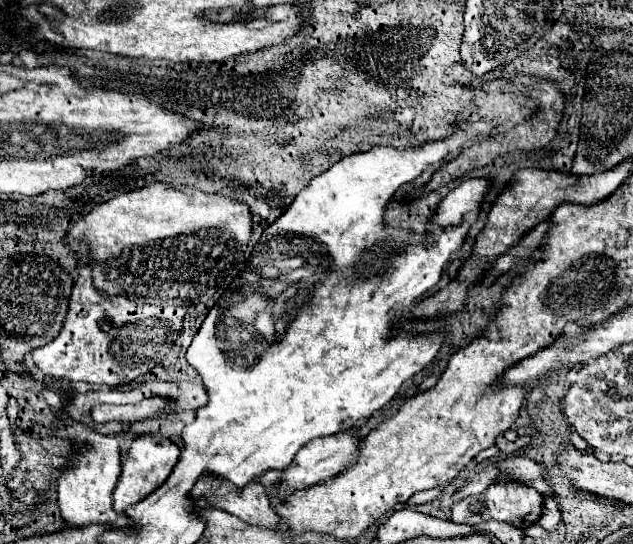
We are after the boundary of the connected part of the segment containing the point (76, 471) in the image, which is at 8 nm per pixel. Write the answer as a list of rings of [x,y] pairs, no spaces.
[[[67,415],[61,417],[59,425],[51,427],[49,435],[67,437],[79,443],[79,463],[69,463],[67,469],[59,475],[57,487],[57,503],[63,519],[71,527],[85,527],[91,523],[113,525],[117,521],[117,513],[113,509],[113,491],[117,487],[121,475],[121,449],[113,437],[99,437],[91,431],[91,427],[83,423],[75,423]]]

